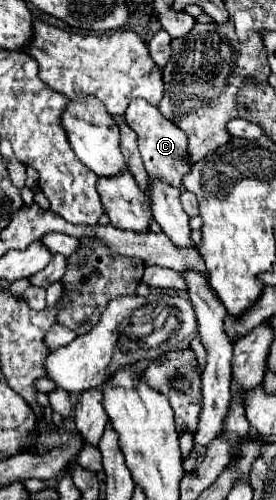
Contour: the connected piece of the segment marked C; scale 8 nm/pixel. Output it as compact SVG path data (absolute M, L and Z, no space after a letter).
M148 101L130 103L130 109L126 109L126 123L138 133L138 147L144 159L144 167L148 171L148 187L158 179L176 189L182 189L182 177L192 171L188 135Z

